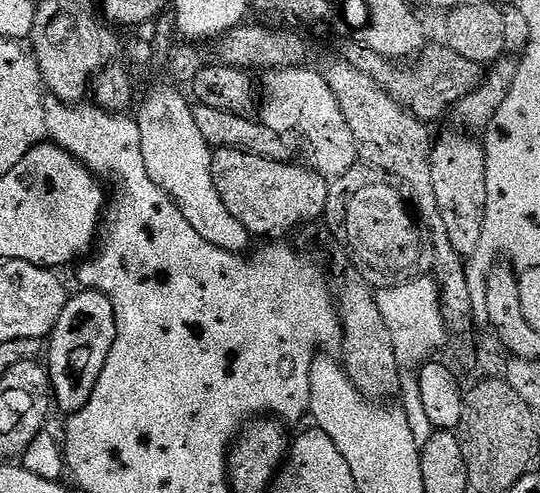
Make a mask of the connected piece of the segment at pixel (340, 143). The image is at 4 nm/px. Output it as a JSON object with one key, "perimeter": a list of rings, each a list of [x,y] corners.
{"perimeter":[[[311,67],[273,69],[264,72],[262,77],[261,120],[265,127],[269,127],[275,133],[296,133],[297,136],[303,137],[304,143],[307,144],[306,160],[310,168],[322,177],[334,179],[357,165],[353,131],[349,131],[349,123],[345,123],[345,115],[341,113],[337,95],[333,95],[322,72],[314,73]]]}

